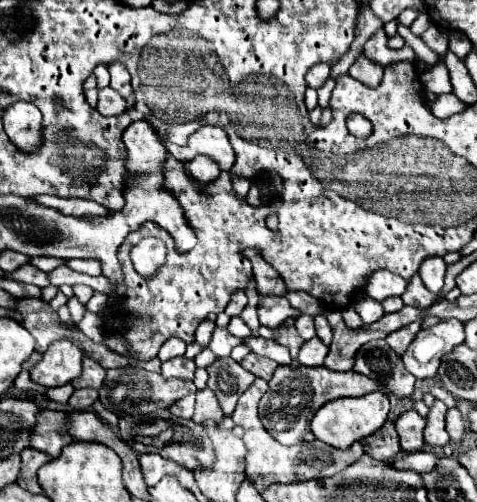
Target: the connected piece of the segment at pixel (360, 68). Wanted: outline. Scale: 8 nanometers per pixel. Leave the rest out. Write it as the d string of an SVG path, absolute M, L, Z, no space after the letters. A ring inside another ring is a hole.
M362 54L354 66L348 72L352 78L356 78L358 82L362 82L368 88L378 88L384 76L384 70L380 66L374 66L374 62L368 62L368 58Z

